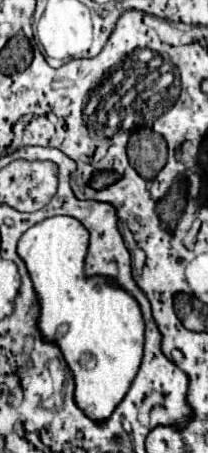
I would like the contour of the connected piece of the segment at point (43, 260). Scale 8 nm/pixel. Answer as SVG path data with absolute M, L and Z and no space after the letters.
M49 217L23 233L17 245L19 257L25 261L33 289L39 299L37 329L47 343L55 343L75 377L75 403L97 425L107 421L117 405L125 399L143 357L143 317L137 301L123 289L109 285L103 277L85 277L83 261L89 245L87 229L73 217Z

